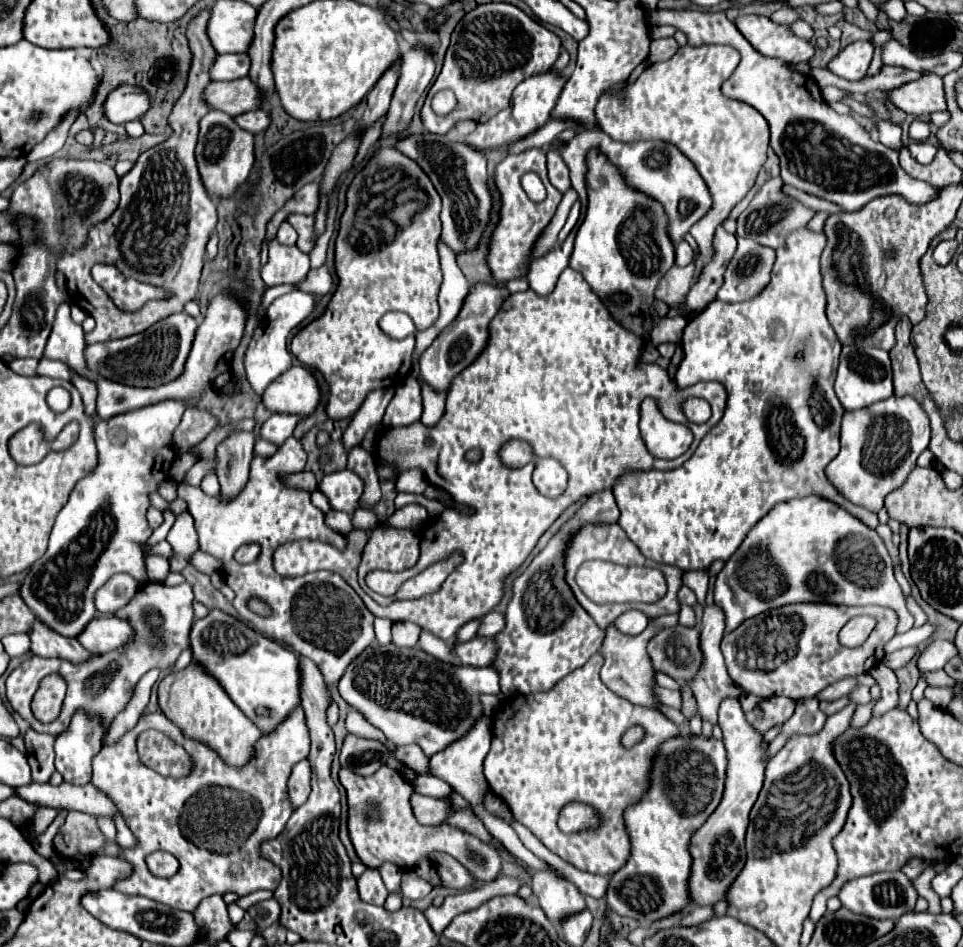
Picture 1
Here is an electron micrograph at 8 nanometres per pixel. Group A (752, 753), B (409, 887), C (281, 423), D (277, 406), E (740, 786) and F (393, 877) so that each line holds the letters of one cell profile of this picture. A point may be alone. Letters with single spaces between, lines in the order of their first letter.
A E
B
C
D
F

